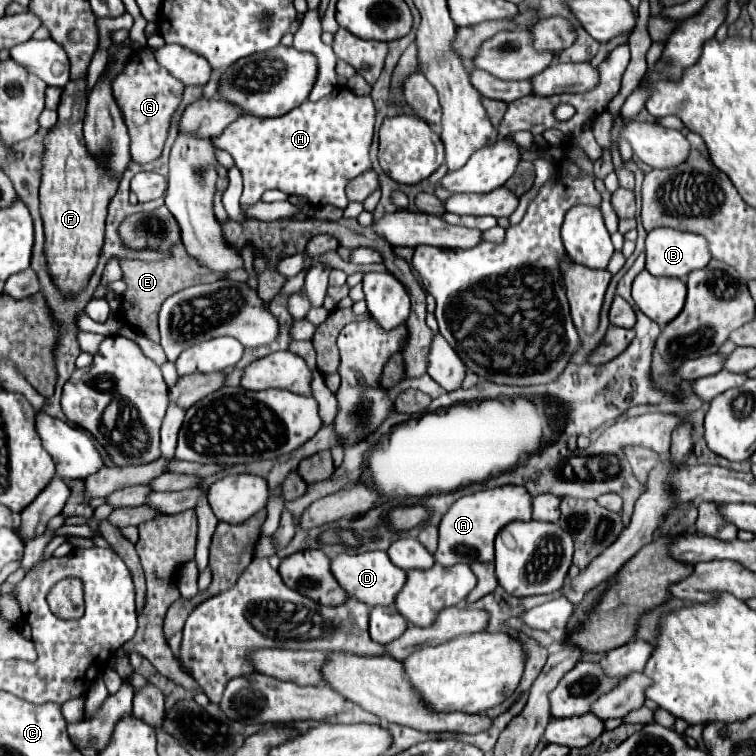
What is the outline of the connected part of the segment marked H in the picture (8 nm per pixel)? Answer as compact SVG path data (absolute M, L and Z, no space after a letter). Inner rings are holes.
M335 86L335 90L317 100L317 102L303 102L301 106L293 108L285 116L279 118L257 118L243 114L231 126L227 126L219 136L213 138L213 144L219 150L225 150L235 160L235 166L239 168L243 176L243 194L241 194L241 206L253 206L261 200L263 192L267 190L281 190L285 194L297 194L307 196L311 206L347 206L345 186L349 180L359 176L361 172L371 170L369 160L369 146L373 140L373 128L375 128L375 106L371 96L357 96L345 86Z

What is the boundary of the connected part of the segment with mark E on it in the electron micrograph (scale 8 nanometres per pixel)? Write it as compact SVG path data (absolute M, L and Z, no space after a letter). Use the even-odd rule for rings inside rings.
M177 242L171 252L163 260L153 260L153 262L143 262L143 260L129 260L121 258L119 266L123 270L123 282L127 284L125 294L121 296L121 306L117 310L117 318L123 320L131 330L137 330L139 334L147 336L153 342L159 342L159 330L157 330L157 312L165 298L171 294L189 288L193 284L205 284L205 282L215 282L217 278L229 278L237 280L237 270L227 272L227 274L217 274L209 270L207 266L201 266L195 262L193 256L187 254L183 242Z

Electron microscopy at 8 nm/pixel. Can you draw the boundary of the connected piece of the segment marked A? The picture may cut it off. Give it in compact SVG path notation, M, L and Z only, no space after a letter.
M499 486L459 498L441 518L439 548L435 552L435 560L443 566L453 566L459 562L491 562L493 540L497 532L513 520L531 520L531 500L533 498L523 486Z

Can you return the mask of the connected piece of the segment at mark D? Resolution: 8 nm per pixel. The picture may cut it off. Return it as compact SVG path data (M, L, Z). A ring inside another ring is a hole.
M363 552L363 554L339 554L331 560L331 572L337 582L357 600L365 602L367 606L393 606L399 590L405 584L405 572L395 566L387 552Z

